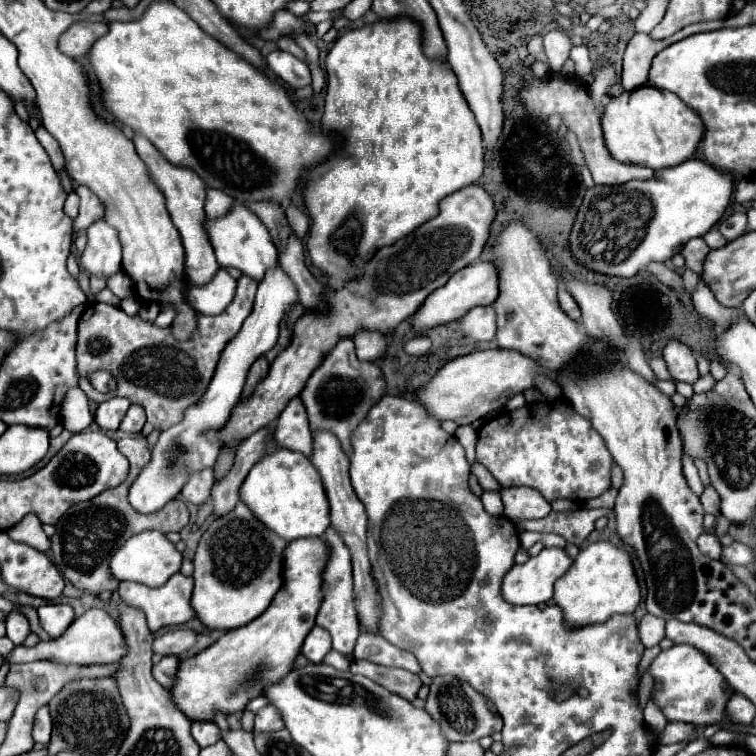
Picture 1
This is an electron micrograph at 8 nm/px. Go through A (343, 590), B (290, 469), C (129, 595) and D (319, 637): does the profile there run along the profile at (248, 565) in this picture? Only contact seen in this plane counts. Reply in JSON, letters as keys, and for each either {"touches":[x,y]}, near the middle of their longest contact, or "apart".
{"A":"apart","B":{"touches":[263,522]},"C":{"touches":[190,597]},"D":"apart"}

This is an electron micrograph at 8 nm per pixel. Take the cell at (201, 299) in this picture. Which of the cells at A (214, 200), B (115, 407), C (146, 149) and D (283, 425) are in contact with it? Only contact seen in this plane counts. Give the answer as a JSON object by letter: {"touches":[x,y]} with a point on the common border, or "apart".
{"A":"apart","B":"apart","C":{"touches":[205,283]},"D":"apart"}

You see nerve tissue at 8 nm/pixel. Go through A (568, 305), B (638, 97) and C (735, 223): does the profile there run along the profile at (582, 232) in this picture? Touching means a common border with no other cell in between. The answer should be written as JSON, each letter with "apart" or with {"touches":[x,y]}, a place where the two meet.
{"A":"apart","B":{"touches":[675,165]},"C":{"touches":[721,217]}}

